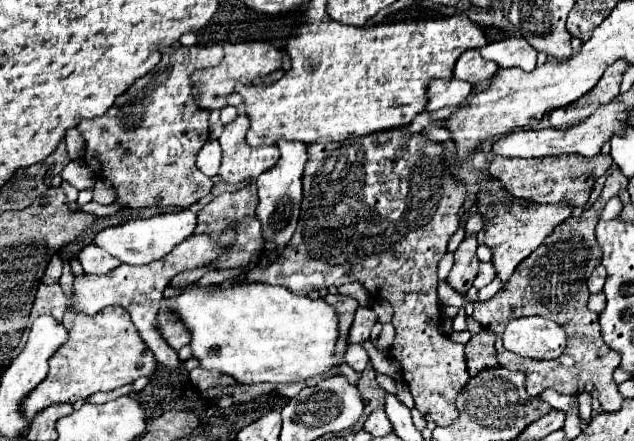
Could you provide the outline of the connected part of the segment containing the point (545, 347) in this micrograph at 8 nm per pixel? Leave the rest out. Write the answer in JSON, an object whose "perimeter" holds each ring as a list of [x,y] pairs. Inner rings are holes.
{"perimeter":[[[534,315],[534,317],[520,317],[510,321],[502,335],[502,341],[508,351],[530,357],[530,359],[558,359],[566,347],[566,333],[558,323],[546,317]]]}

